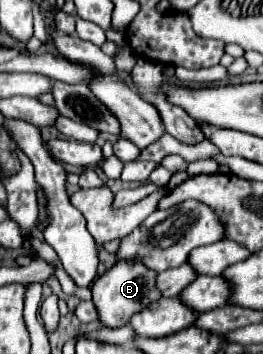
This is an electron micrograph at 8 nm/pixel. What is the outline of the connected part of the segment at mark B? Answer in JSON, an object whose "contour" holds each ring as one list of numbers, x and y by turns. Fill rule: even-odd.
{"contour":[[118,260,104,276,94,280,92,294,94,294,94,304,98,308,100,320,108,328,120,328,128,324,128,318,132,314,144,310,144,306,150,306,152,302,158,302,162,298,160,290,156,290,156,270,148,270,142,262,132,262,132,260]]}

